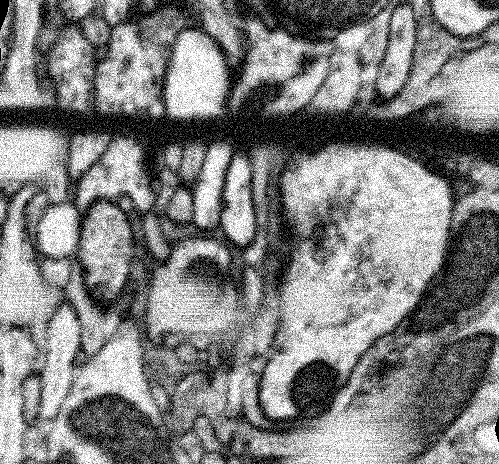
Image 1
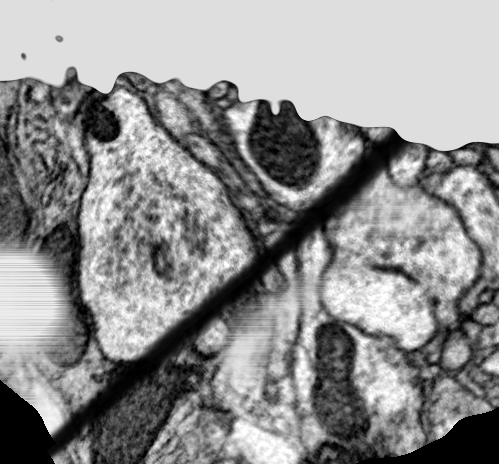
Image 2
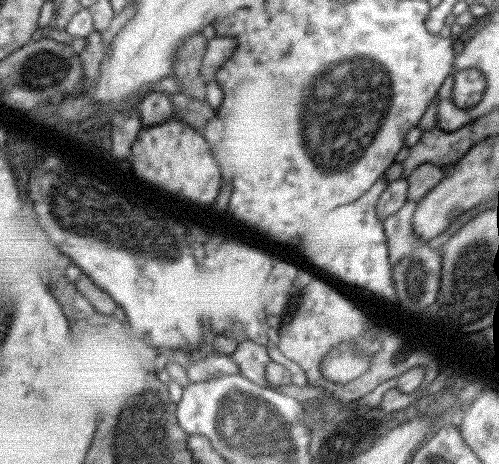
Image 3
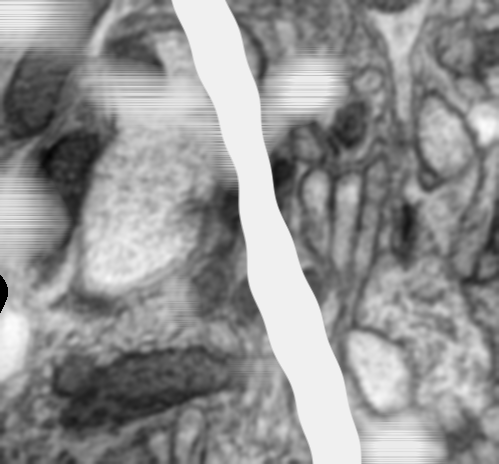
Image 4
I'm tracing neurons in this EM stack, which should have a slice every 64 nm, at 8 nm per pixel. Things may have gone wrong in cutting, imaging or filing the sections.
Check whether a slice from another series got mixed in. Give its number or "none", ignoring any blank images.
3

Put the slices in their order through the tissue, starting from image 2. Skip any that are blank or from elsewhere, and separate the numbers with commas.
2, 1, 4

